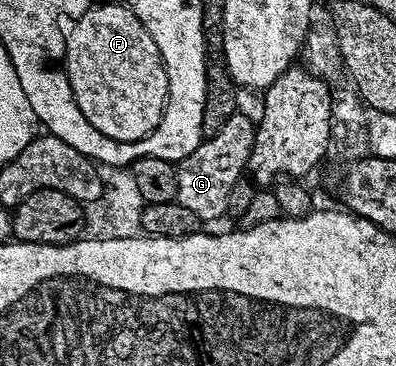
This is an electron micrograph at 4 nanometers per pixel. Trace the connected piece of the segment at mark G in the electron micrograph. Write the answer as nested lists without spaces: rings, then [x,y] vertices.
[[[238,110],[234,112],[231,118],[227,118],[227,122],[219,130],[219,134],[214,136],[206,136],[194,152],[187,154],[187,158],[183,158],[177,164],[177,200],[183,206],[187,206],[187,210],[191,210],[191,214],[195,214],[198,221],[222,219],[228,210],[228,199],[231,195],[231,188],[235,182],[246,175],[249,167],[249,155],[253,149],[255,142],[255,120],[249,116],[244,116],[244,111]]]

